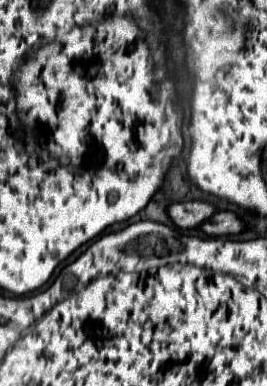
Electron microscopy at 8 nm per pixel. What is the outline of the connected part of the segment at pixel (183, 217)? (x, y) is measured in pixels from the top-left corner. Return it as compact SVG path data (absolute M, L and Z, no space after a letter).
M187 201L187 203L175 203L169 207L169 215L173 223L181 229L195 229L201 223L205 223L213 213L217 211L215 205L207 201Z

